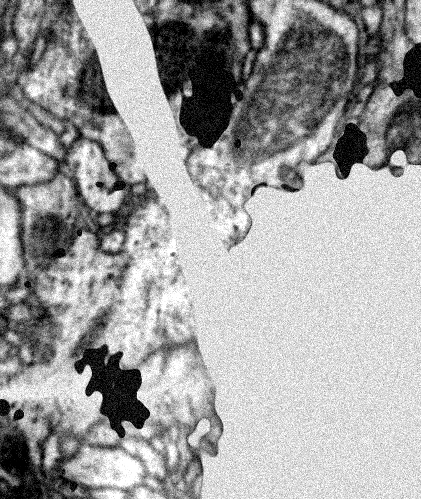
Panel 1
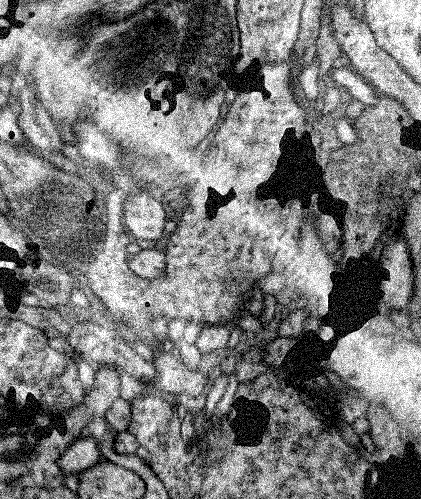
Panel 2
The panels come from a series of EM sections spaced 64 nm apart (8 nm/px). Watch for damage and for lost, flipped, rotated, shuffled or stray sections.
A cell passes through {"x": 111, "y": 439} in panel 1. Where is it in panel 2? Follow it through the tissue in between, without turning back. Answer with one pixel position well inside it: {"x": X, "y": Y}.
{"x": 127, "y": 444}

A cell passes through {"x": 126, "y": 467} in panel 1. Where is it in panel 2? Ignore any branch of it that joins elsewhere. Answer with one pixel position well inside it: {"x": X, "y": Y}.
{"x": 114, "y": 484}

